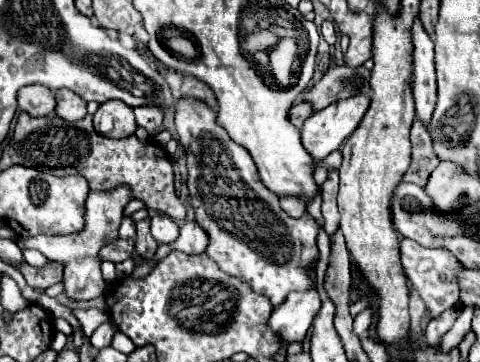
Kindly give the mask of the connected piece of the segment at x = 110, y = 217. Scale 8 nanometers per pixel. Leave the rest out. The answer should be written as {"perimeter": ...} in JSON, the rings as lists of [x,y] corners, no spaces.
{"perimeter":[[[118,186],[116,190],[108,192],[90,192],[86,200],[86,226],[82,232],[68,234],[68,236],[32,236],[32,238],[18,238],[16,244],[20,248],[36,248],[50,260],[56,260],[64,266],[64,282],[66,294],[74,300],[94,300],[104,294],[106,282],[100,274],[100,258],[98,252],[102,246],[118,238],[118,228],[124,216],[126,204],[132,200],[130,186]]]}

